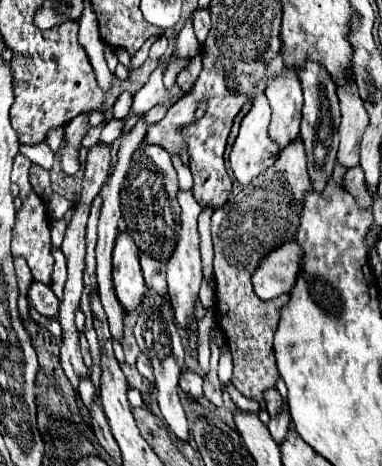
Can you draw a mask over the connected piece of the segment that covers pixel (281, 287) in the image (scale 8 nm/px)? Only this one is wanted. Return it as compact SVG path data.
M285 242L277 250L273 250L255 270L253 288L261 300L277 298L293 290L297 276L301 272L303 250L299 250L297 242Z

